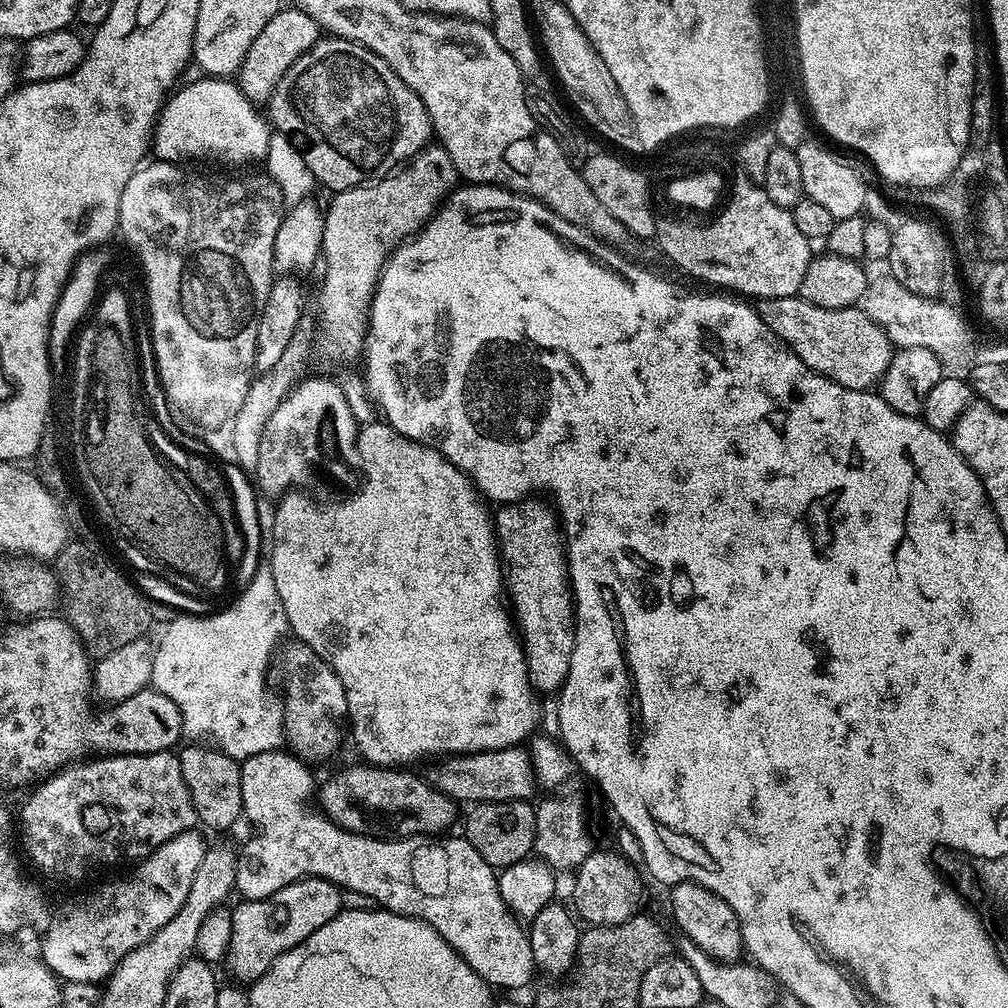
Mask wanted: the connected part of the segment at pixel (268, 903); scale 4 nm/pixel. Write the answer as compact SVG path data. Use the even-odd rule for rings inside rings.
M309 876L307 880L296 880L290 886L278 890L269 900L244 900L233 907L233 932L226 955L226 965L232 971L233 981L254 982L284 952L298 946L314 930L322 930L340 913L341 889L319 876Z

